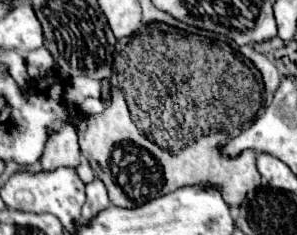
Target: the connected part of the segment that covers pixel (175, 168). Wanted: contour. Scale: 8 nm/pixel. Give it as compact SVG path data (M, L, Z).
M111 88L111 102L105 112L85 116L77 124L79 146L83 156L93 166L95 174L107 184L111 204L121 208L135 208L151 198L169 194L183 186L213 186L217 188L229 206L239 206L245 194L261 184L261 174L255 166L255 152L243 150L239 156L225 156L221 146L229 142L227 130L211 130L195 144L185 146L179 154L163 150L159 144L149 140L131 120L127 102L121 90Z

